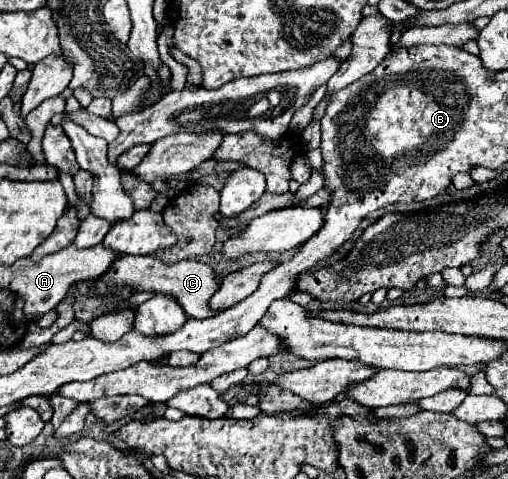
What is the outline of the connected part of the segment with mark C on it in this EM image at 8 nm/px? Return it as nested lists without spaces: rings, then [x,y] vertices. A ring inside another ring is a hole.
[[[123,255],[123,257],[117,257],[117,261],[113,261],[113,265],[109,267],[109,273],[93,281],[93,285],[97,285],[97,293],[105,293],[105,289],[113,293],[113,289],[125,289],[125,285],[129,285],[129,289],[133,291],[151,291],[151,293],[171,295],[177,299],[177,303],[183,307],[183,311],[189,317],[205,319],[205,317],[215,315],[211,313],[207,303],[209,303],[209,297],[219,287],[219,279],[215,277],[213,269],[201,261],[185,259],[185,261],[167,265],[159,261],[155,255]]]

